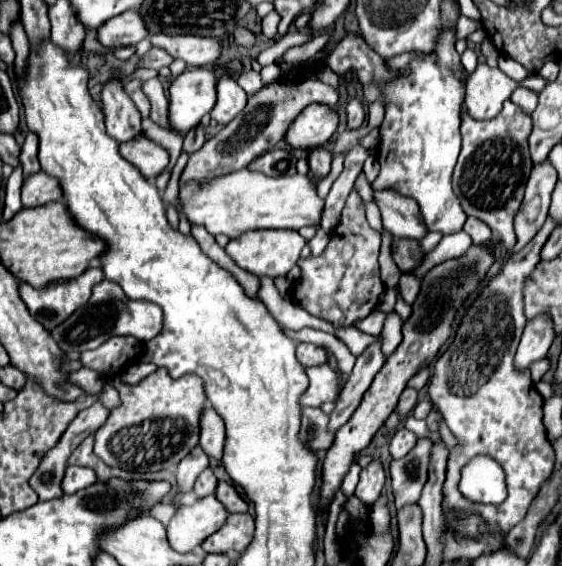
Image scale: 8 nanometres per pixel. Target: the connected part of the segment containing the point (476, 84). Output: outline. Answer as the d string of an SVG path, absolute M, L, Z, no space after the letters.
M479 64L465 82L465 106L471 118L489 120L501 112L503 102L519 84L505 76L499 68Z

